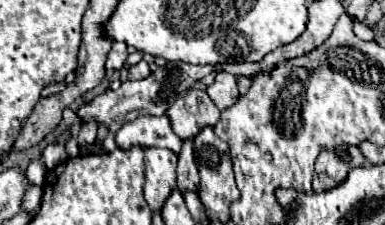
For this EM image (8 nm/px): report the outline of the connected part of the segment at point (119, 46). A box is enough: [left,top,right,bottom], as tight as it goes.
[105,43,127,70]

